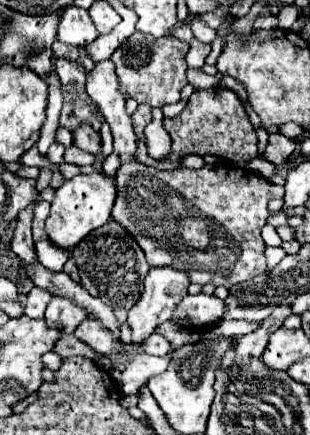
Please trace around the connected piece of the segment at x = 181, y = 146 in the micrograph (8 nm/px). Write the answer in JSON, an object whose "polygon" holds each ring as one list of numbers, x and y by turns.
{"polygon":[[216,86,210,90,194,90,194,94,190,96,182,114,178,114,176,118,164,118,164,128,166,128,166,132,170,132,170,138,172,138,172,152,164,160,154,160,146,148,144,128,152,120,150,106,140,104,132,118,134,118,134,132,140,138,140,146,138,146,140,158,138,160,146,162,150,166,156,166,158,170,166,170,168,166,170,168,178,166,178,160,184,154,198,154,198,156,216,154,216,156,222,156,224,160,230,160,230,162,250,162,260,156,258,136,256,136,254,126,250,124,246,112,244,112,242,100,232,90,222,88,222,86]]}

